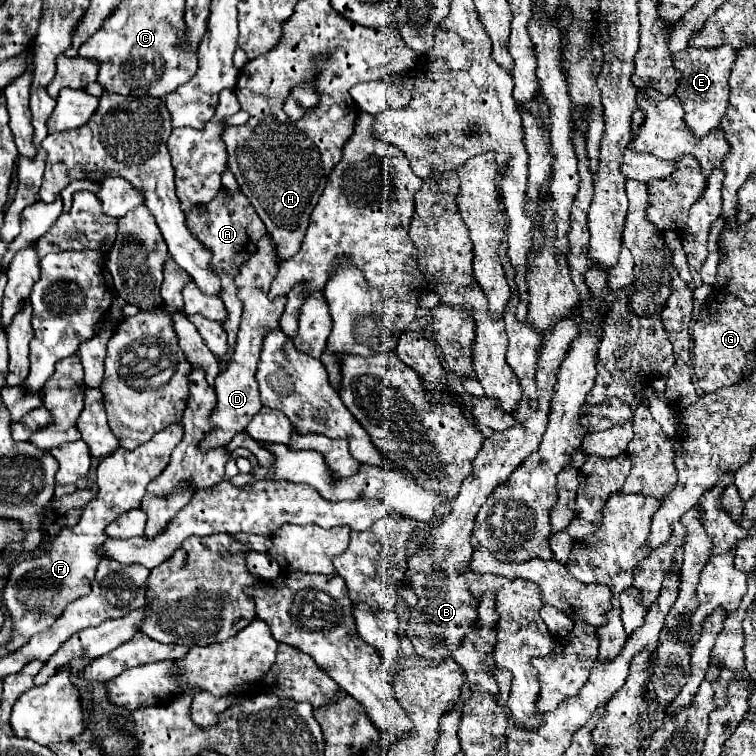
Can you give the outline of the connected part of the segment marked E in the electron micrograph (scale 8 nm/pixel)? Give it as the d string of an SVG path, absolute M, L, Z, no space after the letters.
M719 46L719 48L709 48L709 50L683 50L681 54L675 54L673 58L675 70L681 72L679 86L677 86L677 98L681 100L685 108L685 124L695 134L695 138L701 138L709 134L711 130L719 128L721 116L727 110L727 100L729 100L729 72L735 62L735 50L731 46Z

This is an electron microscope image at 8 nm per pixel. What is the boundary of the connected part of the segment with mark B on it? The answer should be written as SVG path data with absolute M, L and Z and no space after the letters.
M575 306L575 308L571 308L571 314L559 318L559 322L555 322L555 326L551 326L543 334L543 350L541 350L537 374L535 374L537 391L539 391L538 408L536 410L531 408L531 400L527 396L523 396L519 400L515 414L511 414L517 424L507 430L493 432L483 442L479 454L475 456L473 472L463 480L461 492L455 498L453 512L449 516L445 516L429 532L427 542L433 546L433 550L429 554L419 550L407 560L405 582L409 586L413 586L415 594L419 596L419 604L415 608L411 608L411 624L415 624L415 626L407 628L407 638L411 638L415 652L427 660L439 662L443 658L449 658L453 654L453 650L457 650L461 646L463 638L469 632L471 622L477 618L477 602L471 598L469 586L465 584L465 578L461 576L463 572L469 572L467 562L471 560L471 554L473 554L473 546L471 546L473 520L475 520L479 508L483 506L483 502L487 502L489 494L499 484L503 484L511 476L511 472L531 452L535 452L539 448L539 442L547 428L547 416L550 414L550 404L559 366L565 360L565 356L571 348L571 342L575 342L579 338L577 318L579 318L579 314L577 314L577 306Z

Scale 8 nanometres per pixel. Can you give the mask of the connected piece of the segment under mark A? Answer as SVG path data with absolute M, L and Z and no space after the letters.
M223 190L221 194L217 194L215 200L211 200L205 208L187 212L187 226L199 242L203 242L207 248L213 250L211 266L221 276L221 284L223 284L221 300L225 302L225 308L227 308L227 314L229 314L229 318L223 322L223 328L229 336L229 354L221 360L221 370L223 370L225 364L231 358L233 348L235 348L235 338L237 338L237 330L239 330L239 322L241 322L241 310L243 310L241 300L235 294L237 290L235 290L235 284L233 284L233 276L239 272L239 266L247 260L247 256L255 250L255 242L261 236L265 236L267 230L265 230L261 218L257 216L257 212L253 210L251 202L241 192L229 192L229 190Z

